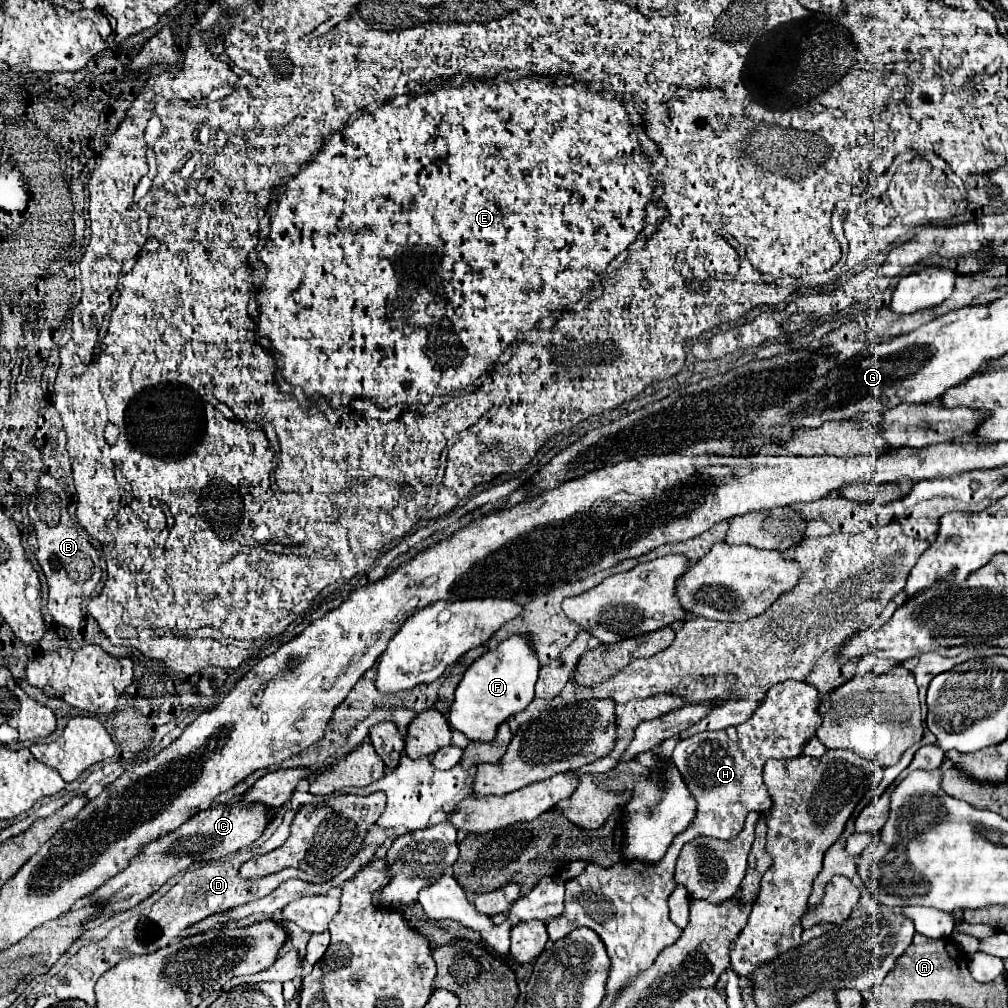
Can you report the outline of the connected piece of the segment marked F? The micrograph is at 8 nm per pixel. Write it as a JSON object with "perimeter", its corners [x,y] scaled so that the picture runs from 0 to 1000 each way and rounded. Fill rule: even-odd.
{"perimeter":[[[517,629],[499,635],[491,645],[475,651],[459,669],[445,704],[445,718],[459,726],[465,734],[487,736],[491,732],[493,720],[505,710],[517,706],[529,694],[533,671],[535,653],[531,649],[531,641],[527,641],[527,631]]]}

